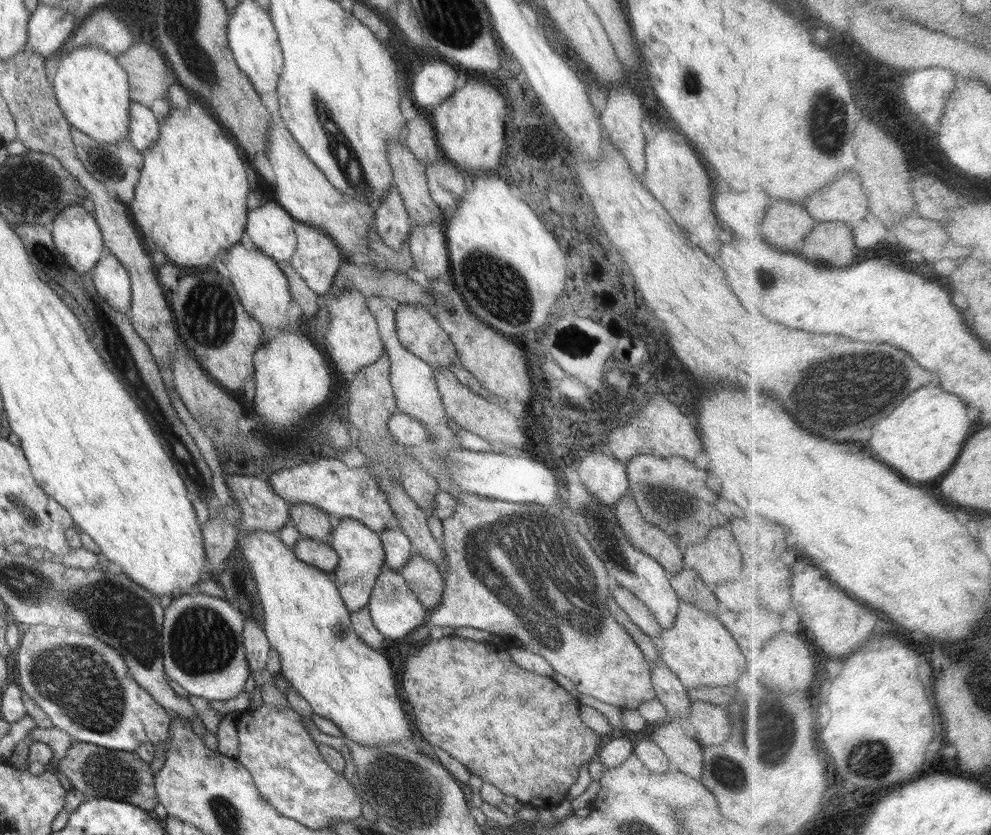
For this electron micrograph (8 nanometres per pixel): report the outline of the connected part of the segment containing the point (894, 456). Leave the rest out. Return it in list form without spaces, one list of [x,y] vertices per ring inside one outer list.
[[[928,386],[928,388],[916,390],[892,416],[888,416],[888,420],[882,420],[878,426],[875,426],[874,437],[868,446],[872,455],[902,470],[908,478],[920,480],[920,482],[932,482],[956,466],[958,458],[966,448],[968,438],[974,435],[972,426],[974,426],[974,420],[970,416],[970,408],[958,394],[946,392],[942,386],[934,386],[934,388]]]

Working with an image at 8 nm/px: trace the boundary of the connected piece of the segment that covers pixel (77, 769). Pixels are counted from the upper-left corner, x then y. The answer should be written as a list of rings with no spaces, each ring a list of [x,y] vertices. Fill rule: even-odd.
[[[73,740],[66,756],[59,762],[59,769],[70,780],[72,788],[83,792],[88,798],[124,801],[151,813],[159,803],[155,790],[155,775],[152,774],[149,764],[143,761],[136,752],[112,750],[97,746],[97,744]]]

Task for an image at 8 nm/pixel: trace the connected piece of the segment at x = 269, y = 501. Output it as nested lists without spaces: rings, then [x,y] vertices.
[[[226,475],[224,481],[232,492],[234,504],[241,511],[240,526],[244,530],[268,531],[276,533],[285,524],[291,523],[289,504],[274,491],[268,481],[260,480],[254,475]]]

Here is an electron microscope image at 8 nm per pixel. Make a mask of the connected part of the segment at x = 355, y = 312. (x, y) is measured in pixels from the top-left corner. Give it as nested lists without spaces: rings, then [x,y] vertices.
[[[352,287],[340,291],[338,295],[328,292],[319,296],[319,304],[324,304],[330,314],[330,323],[321,345],[328,358],[334,362],[334,366],[345,376],[351,372],[360,372],[366,366],[376,363],[384,353],[378,323],[366,303],[366,298],[364,293]]]

